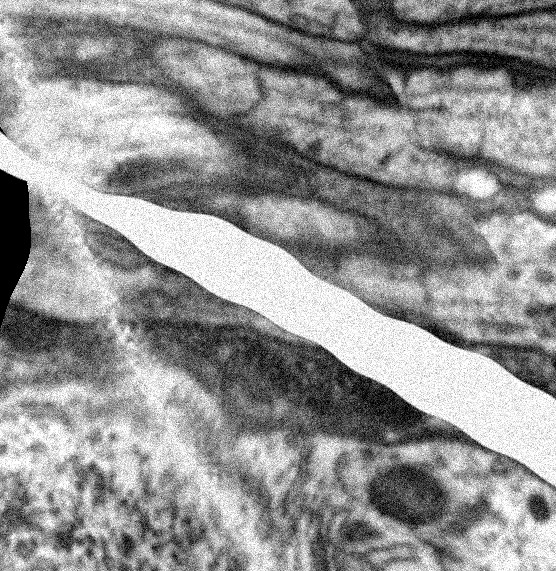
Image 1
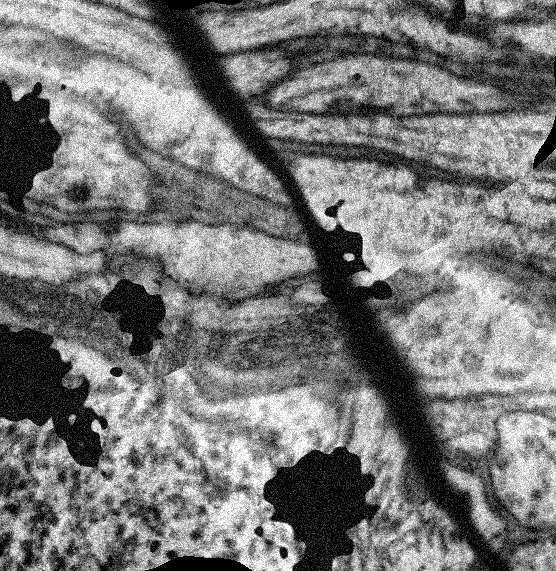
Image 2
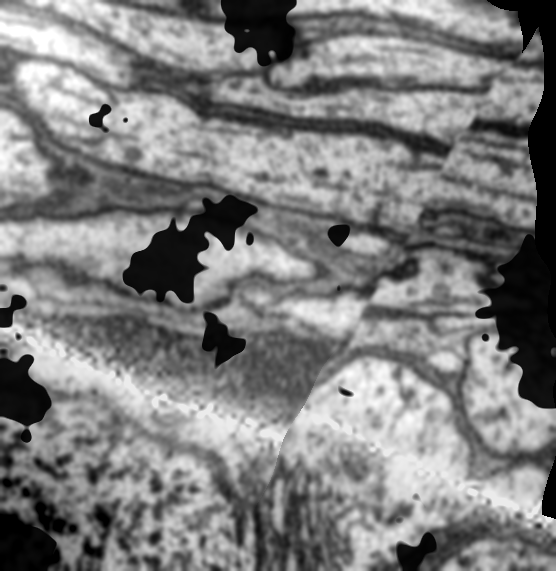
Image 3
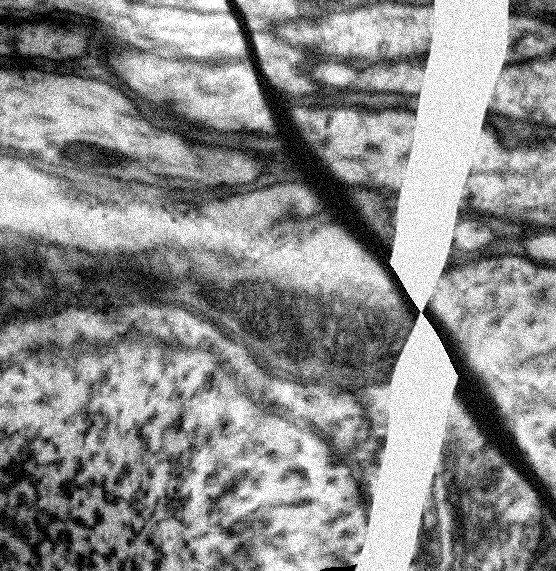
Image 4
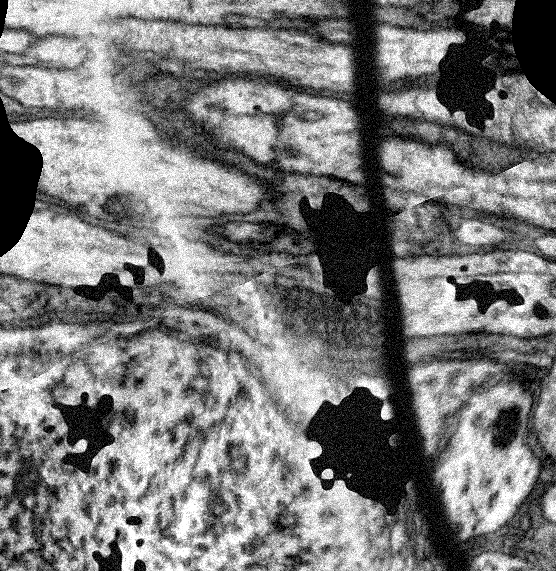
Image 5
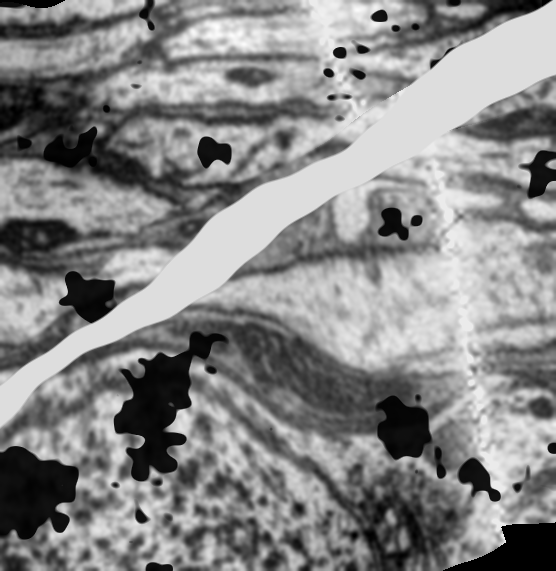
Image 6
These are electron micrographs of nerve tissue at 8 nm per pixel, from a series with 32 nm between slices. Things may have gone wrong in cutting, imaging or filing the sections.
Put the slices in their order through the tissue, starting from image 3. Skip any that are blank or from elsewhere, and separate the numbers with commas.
3, 2, 1, 4, 5, 6

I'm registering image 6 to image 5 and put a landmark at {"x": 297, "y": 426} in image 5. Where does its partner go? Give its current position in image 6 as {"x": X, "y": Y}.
{"x": 276, "y": 453}

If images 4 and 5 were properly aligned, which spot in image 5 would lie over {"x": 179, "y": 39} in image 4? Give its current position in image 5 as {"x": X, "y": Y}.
{"x": 182, "y": 52}

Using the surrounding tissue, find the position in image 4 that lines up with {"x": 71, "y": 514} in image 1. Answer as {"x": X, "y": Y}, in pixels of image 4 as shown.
{"x": 75, "y": 462}

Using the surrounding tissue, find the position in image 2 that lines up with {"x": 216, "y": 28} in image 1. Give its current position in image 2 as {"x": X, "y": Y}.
{"x": 149, "y": 52}

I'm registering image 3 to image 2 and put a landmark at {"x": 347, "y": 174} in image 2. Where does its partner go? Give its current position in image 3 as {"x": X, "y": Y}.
{"x": 339, "y": 150}

